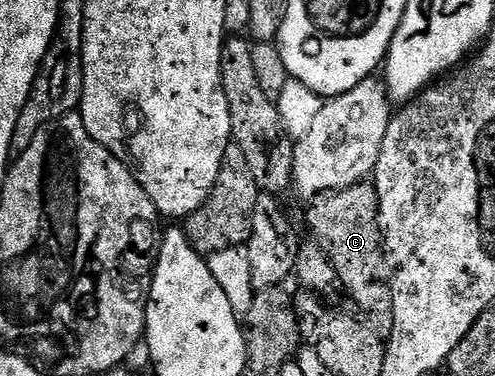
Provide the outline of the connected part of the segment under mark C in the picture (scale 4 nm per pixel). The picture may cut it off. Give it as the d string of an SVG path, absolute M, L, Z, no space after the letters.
M364 180L342 190L320 194L308 206L305 218L313 229L312 237L331 260L340 289L349 293L348 301L356 307L375 336L388 340L395 324L395 312L393 293L389 287L389 267L381 240L381 225L377 219L377 189L372 181Z

